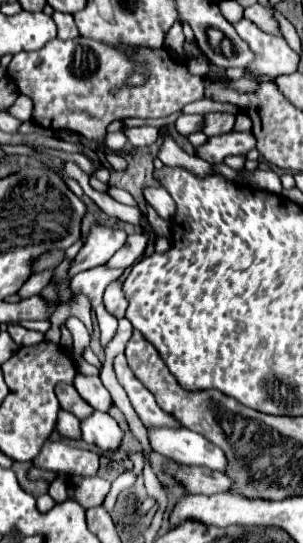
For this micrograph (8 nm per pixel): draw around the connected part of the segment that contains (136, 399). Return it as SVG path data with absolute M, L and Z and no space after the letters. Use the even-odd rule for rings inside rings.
M118 354L114 358L114 370L116 370L116 380L118 384L126 390L128 398L130 398L130 404L132 408L136 410L138 418L142 420L144 426L150 426L150 428L158 428L158 426L176 426L180 428L178 422L174 422L172 418L168 418L166 412L162 412L156 402L154 402L154 396L134 378L132 370L128 368L126 364L126 356L124 354Z

